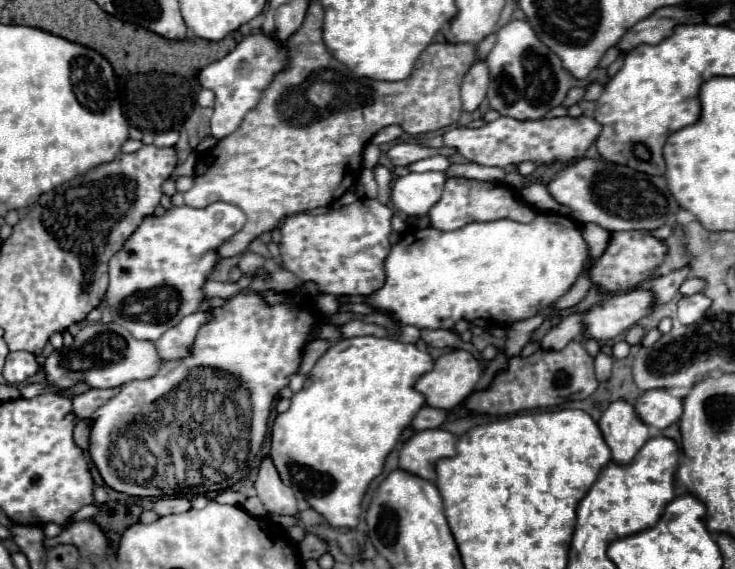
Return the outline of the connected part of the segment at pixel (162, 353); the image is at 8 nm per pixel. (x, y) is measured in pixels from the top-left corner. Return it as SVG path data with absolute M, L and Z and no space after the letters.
M197 311L193 315L187 315L181 319L175 327L167 329L153 345L157 347L157 353L161 359L181 359L189 353L189 343L193 343L197 335L197 327L209 319L207 311Z

